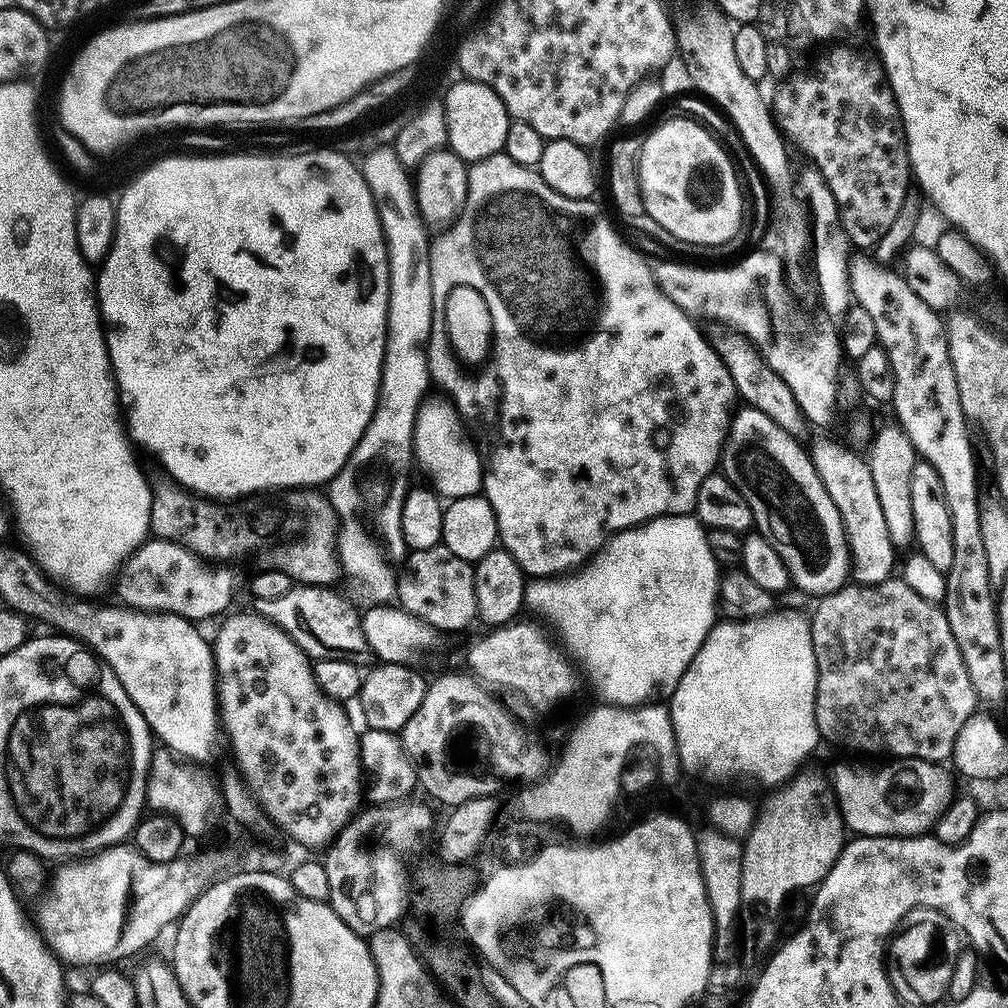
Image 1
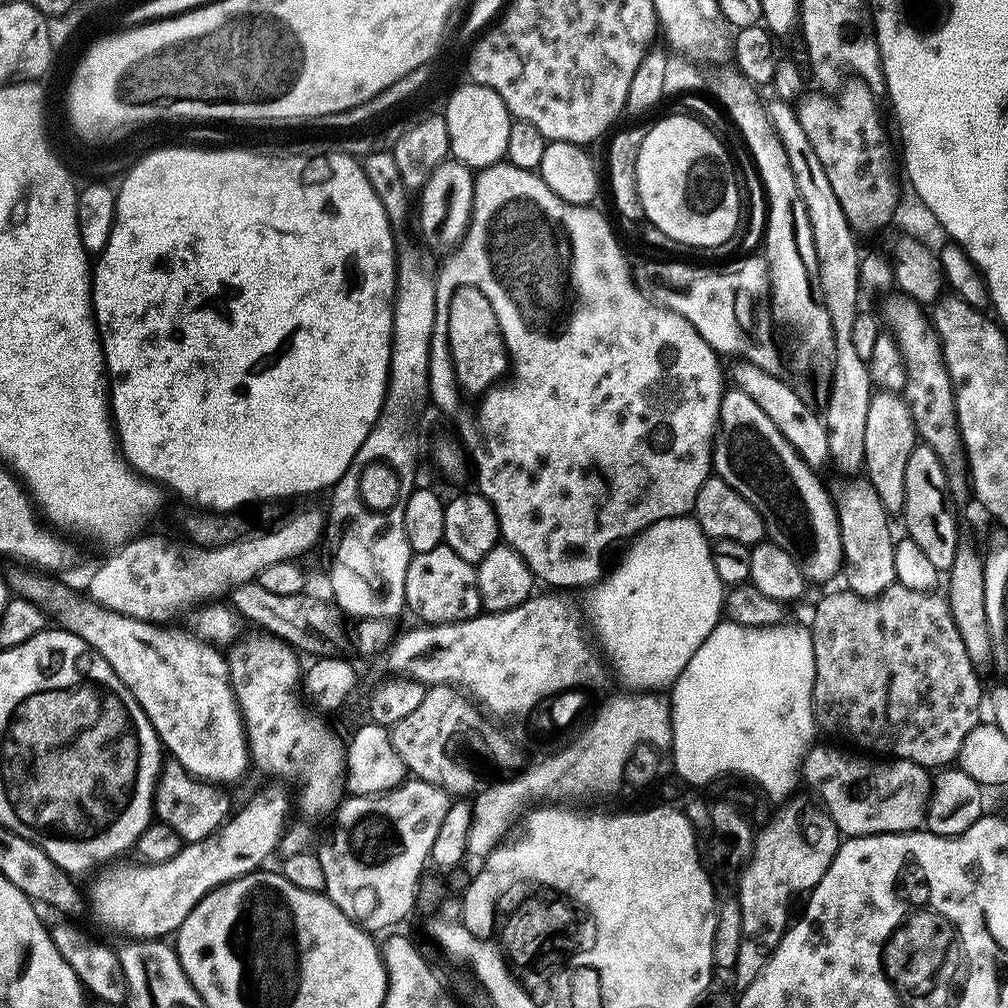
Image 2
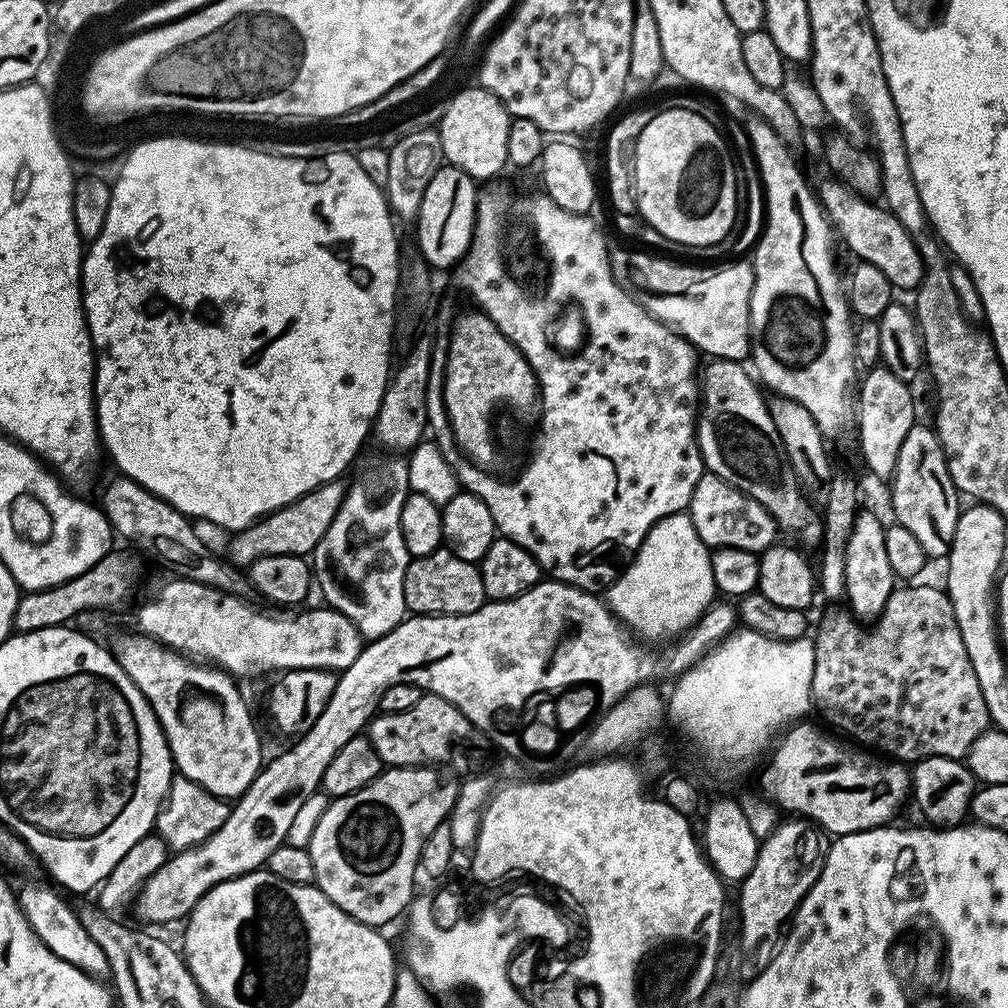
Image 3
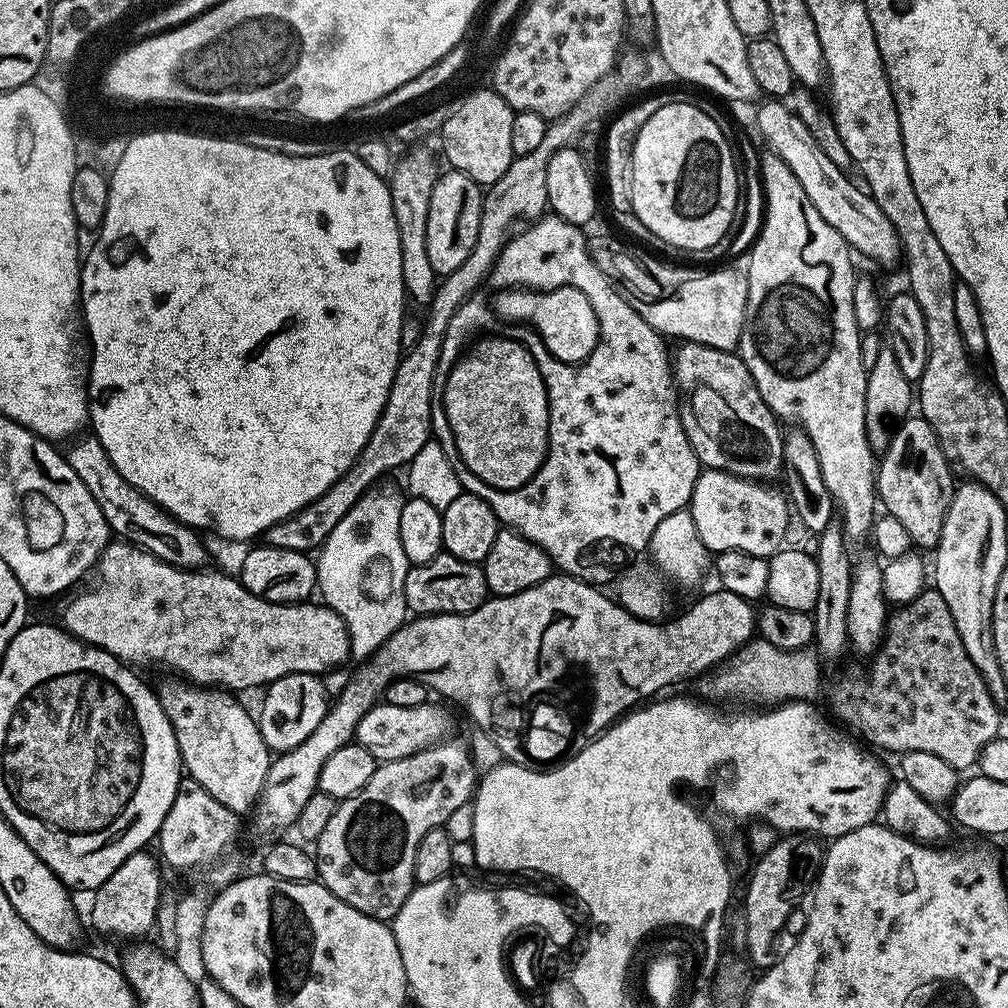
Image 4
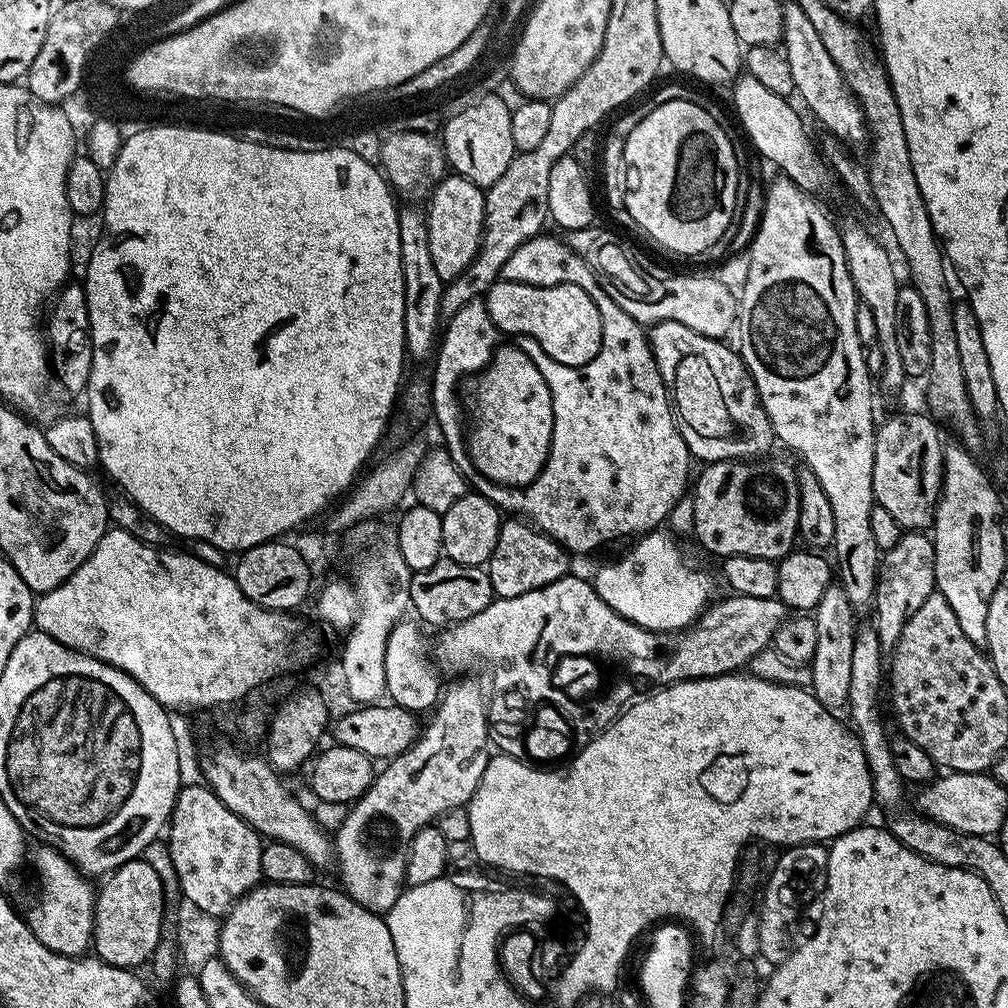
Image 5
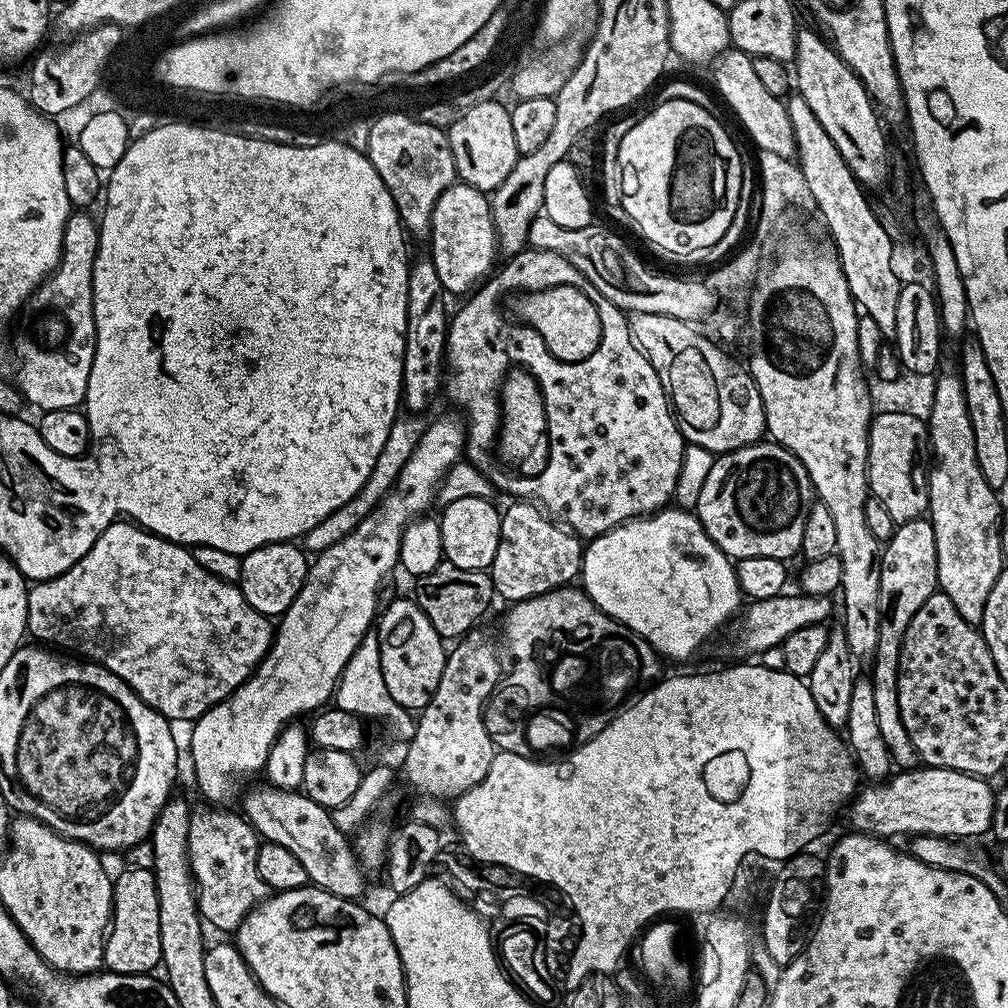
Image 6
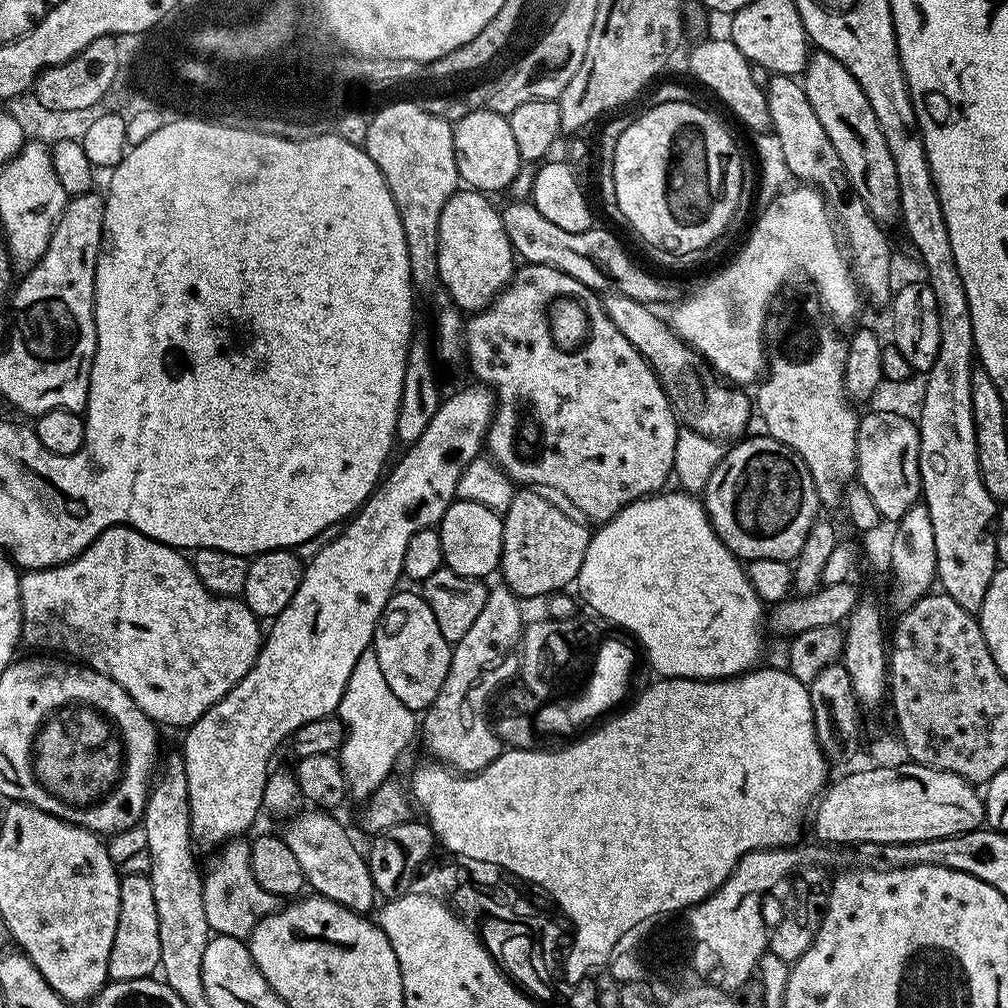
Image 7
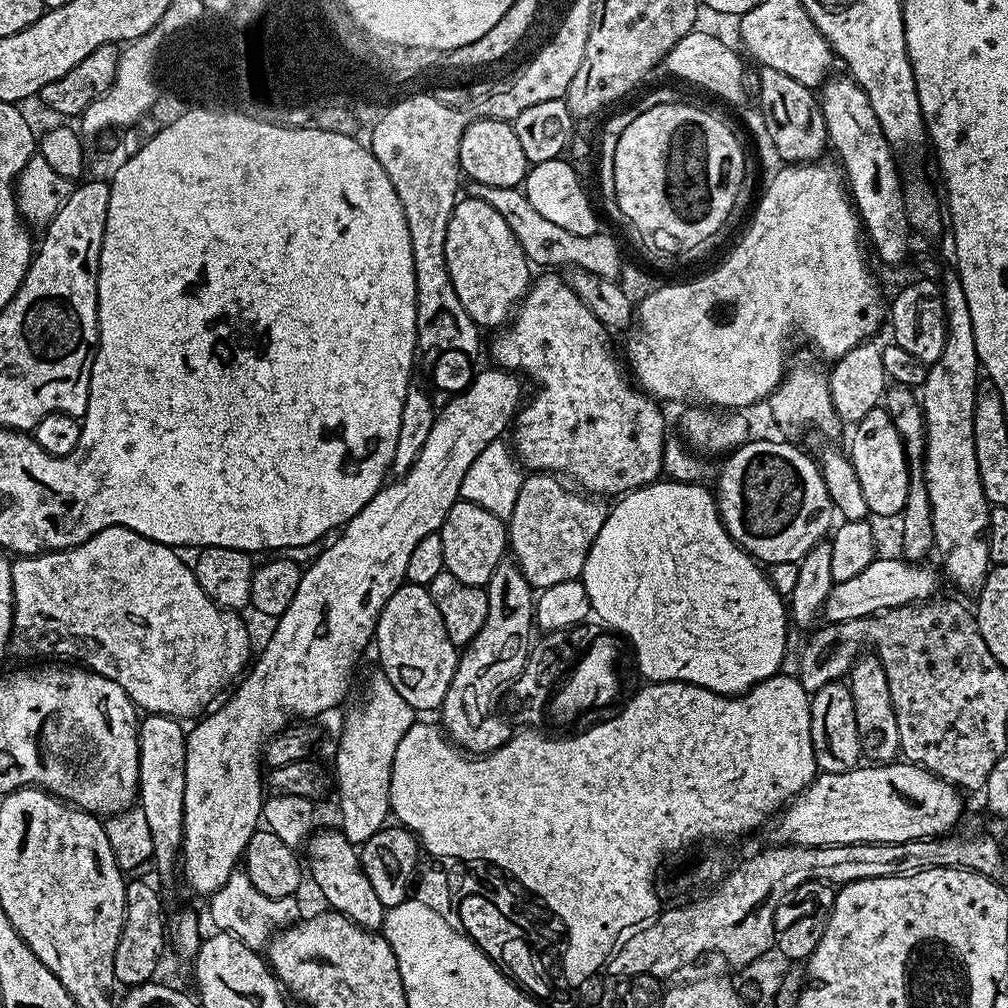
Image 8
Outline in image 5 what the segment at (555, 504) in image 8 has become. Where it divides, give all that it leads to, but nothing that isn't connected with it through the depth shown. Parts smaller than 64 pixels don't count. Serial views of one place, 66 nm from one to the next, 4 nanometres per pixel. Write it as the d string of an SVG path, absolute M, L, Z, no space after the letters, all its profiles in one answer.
M508 518L500 525L494 554L490 554L486 571L493 593L499 599L518 598L518 594L530 594L550 582L558 582L569 575L569 553L557 540L551 540L545 532L520 518Z

